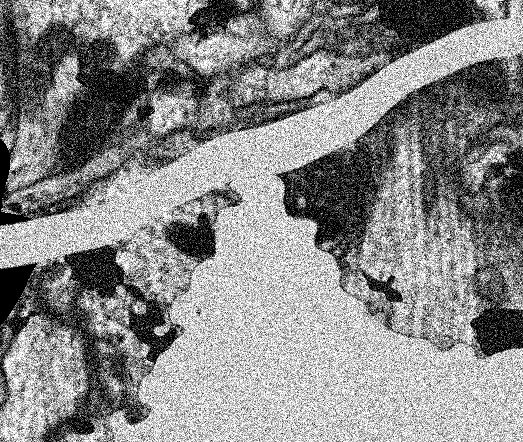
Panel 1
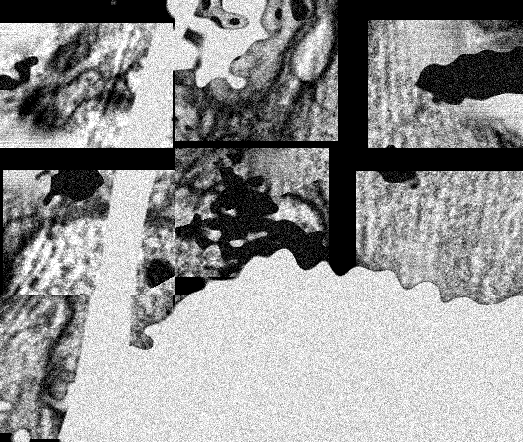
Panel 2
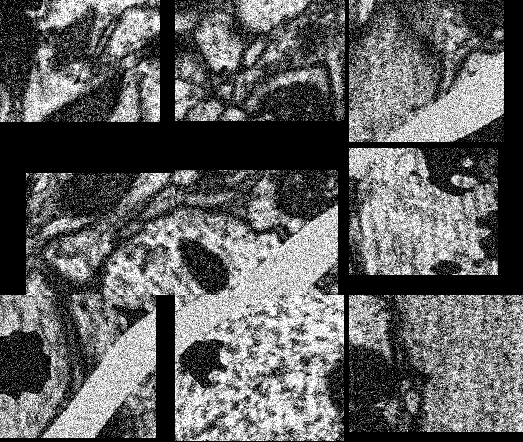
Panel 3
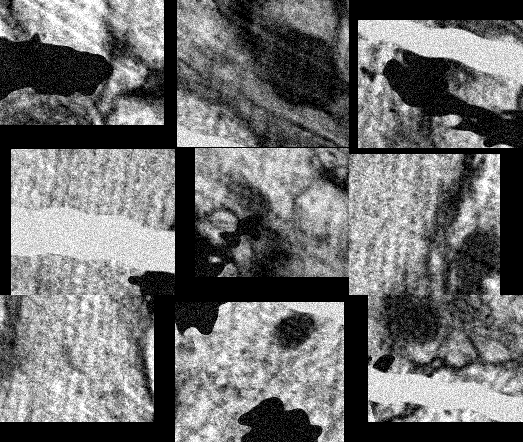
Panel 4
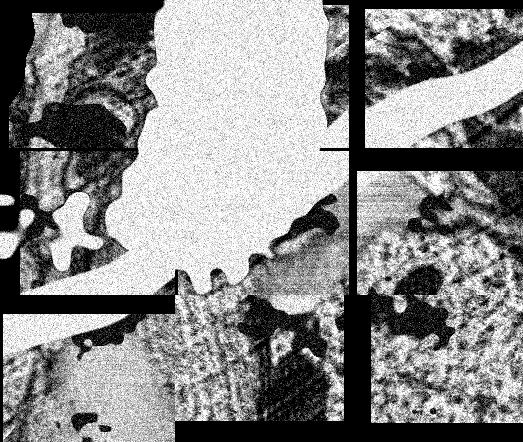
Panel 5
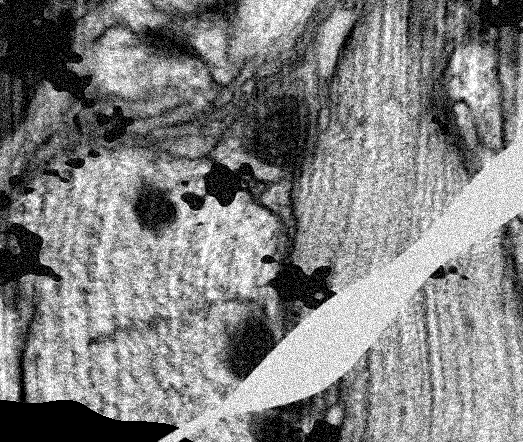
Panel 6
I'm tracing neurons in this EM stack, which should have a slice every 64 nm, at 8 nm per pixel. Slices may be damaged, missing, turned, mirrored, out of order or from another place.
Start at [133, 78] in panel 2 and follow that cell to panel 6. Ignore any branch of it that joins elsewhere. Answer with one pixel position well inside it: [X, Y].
[210, 38]

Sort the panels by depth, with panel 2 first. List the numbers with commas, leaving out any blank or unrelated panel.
2, 4, 6, 3, 5, 1

